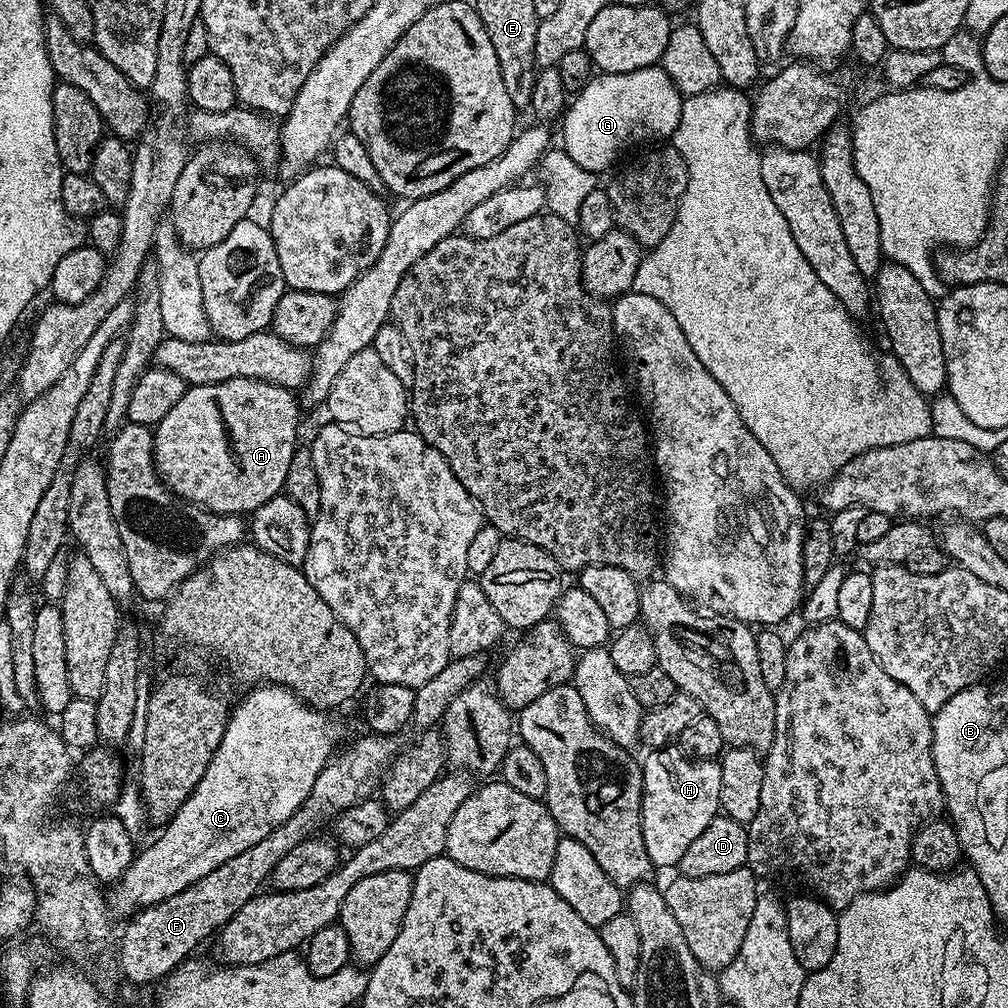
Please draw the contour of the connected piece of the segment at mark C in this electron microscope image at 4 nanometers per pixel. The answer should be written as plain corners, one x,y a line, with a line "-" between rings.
279,684
256,686
249,692
252,693
241,702
240,709
229,715
222,742
190,798
186,798
184,805
163,825
161,832
164,833
153,844
141,847
122,878
107,889
106,903
113,913
131,918
144,908
174,898
174,894
186,890
198,882
198,878
206,878
206,874
222,866
222,862
230,862
230,858
242,854
242,850
250,850
254,842
262,842
262,838
282,826
282,822
306,802
314,778
318,778
333,759
337,751
336,724
327,711
312,708

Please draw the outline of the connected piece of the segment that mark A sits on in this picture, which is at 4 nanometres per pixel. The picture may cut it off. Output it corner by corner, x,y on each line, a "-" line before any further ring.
254,378
185,387
182,399
154,428
157,474
175,496
208,512
220,512
223,516
255,512
258,506
284,491
286,470
290,470
290,458
296,453
296,431
300,428
300,408
292,396
295,395
289,389

